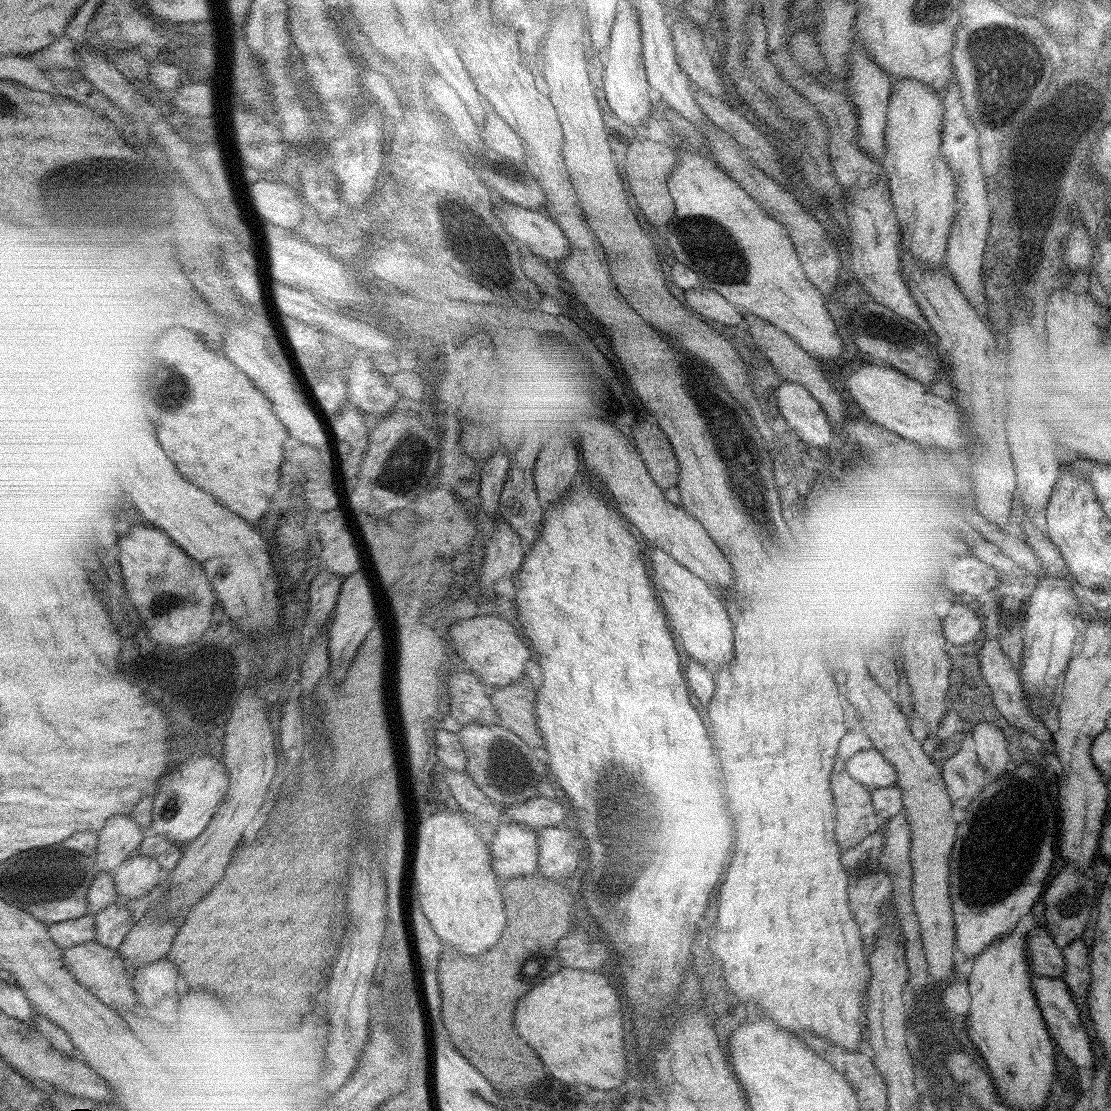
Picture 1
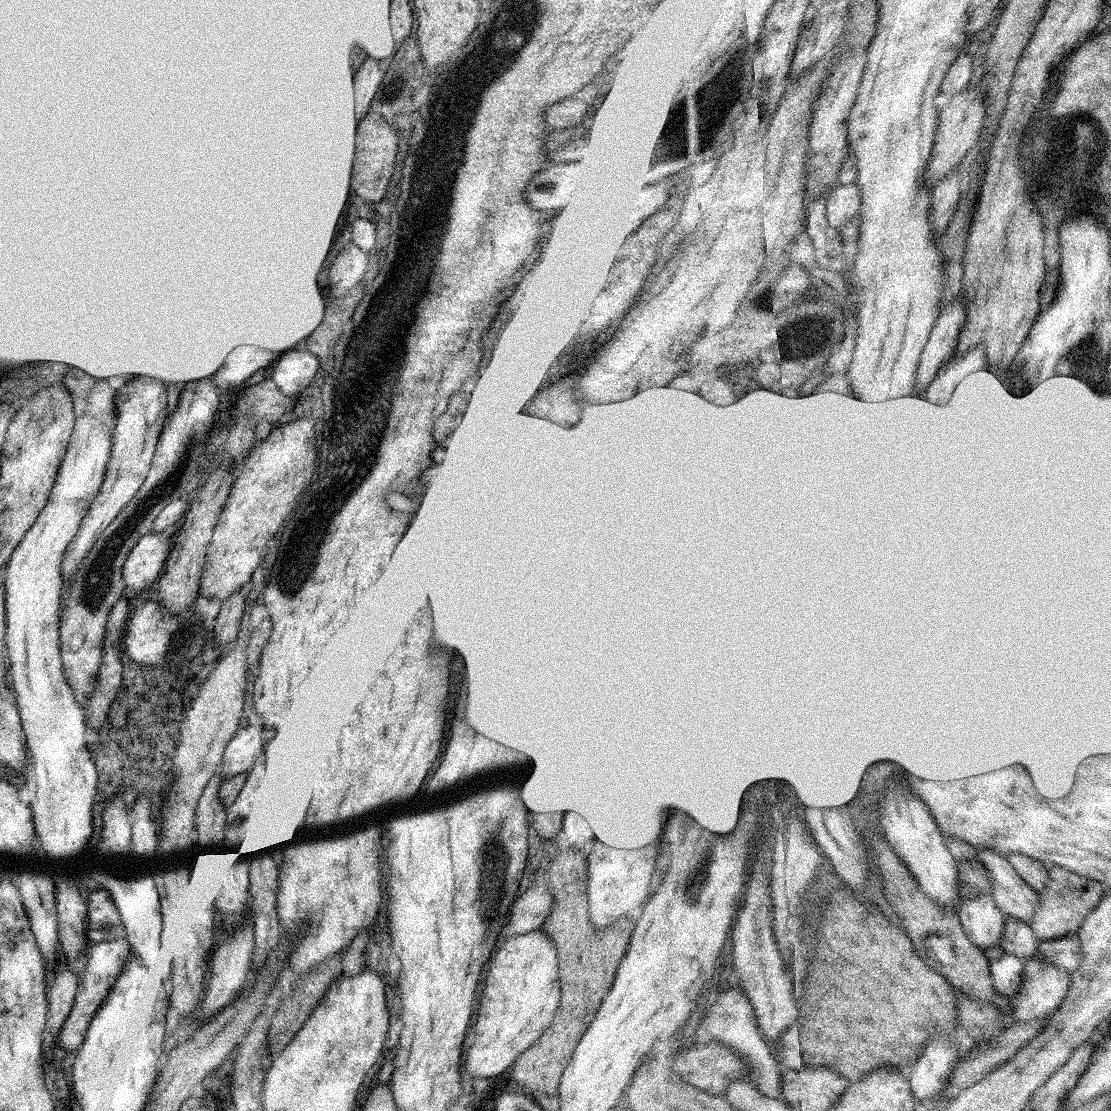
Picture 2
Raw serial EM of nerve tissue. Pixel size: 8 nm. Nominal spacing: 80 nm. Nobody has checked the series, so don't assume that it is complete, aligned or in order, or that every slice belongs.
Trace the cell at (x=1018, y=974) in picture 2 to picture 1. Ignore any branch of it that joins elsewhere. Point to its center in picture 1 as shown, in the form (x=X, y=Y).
(x=112, y=924)

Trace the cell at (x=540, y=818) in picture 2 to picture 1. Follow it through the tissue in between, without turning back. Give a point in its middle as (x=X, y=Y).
(x=561, y=851)

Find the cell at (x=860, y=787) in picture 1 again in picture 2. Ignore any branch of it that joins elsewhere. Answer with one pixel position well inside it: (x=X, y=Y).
(x=241, y=823)

